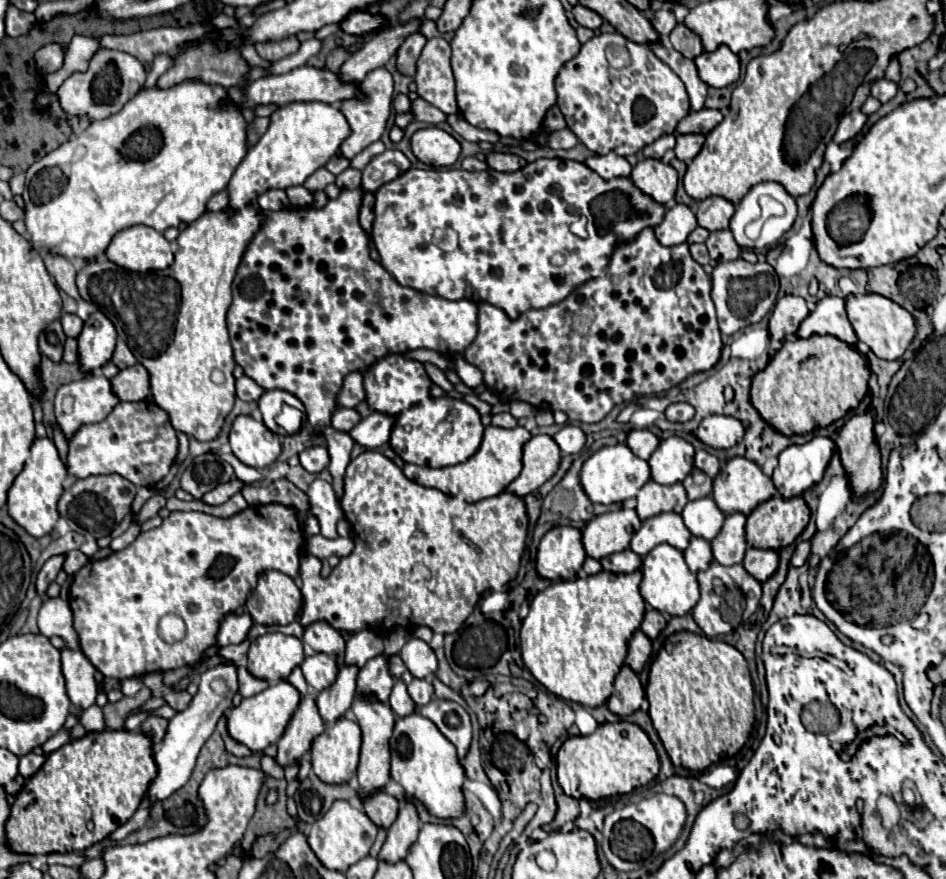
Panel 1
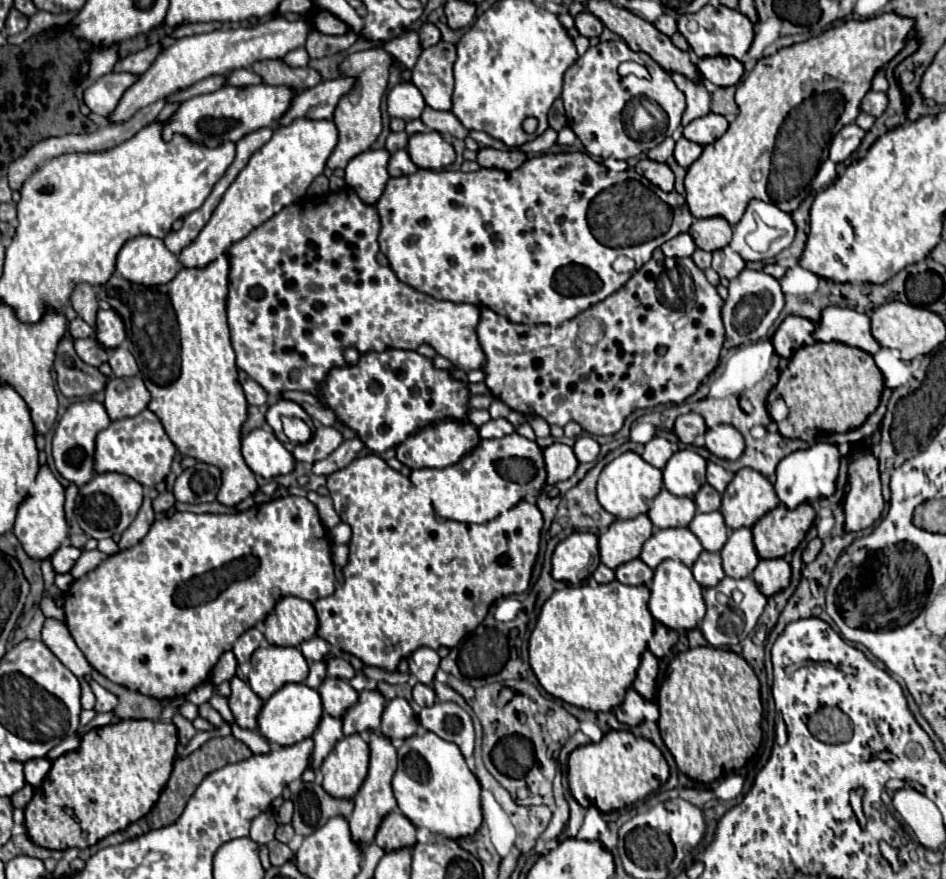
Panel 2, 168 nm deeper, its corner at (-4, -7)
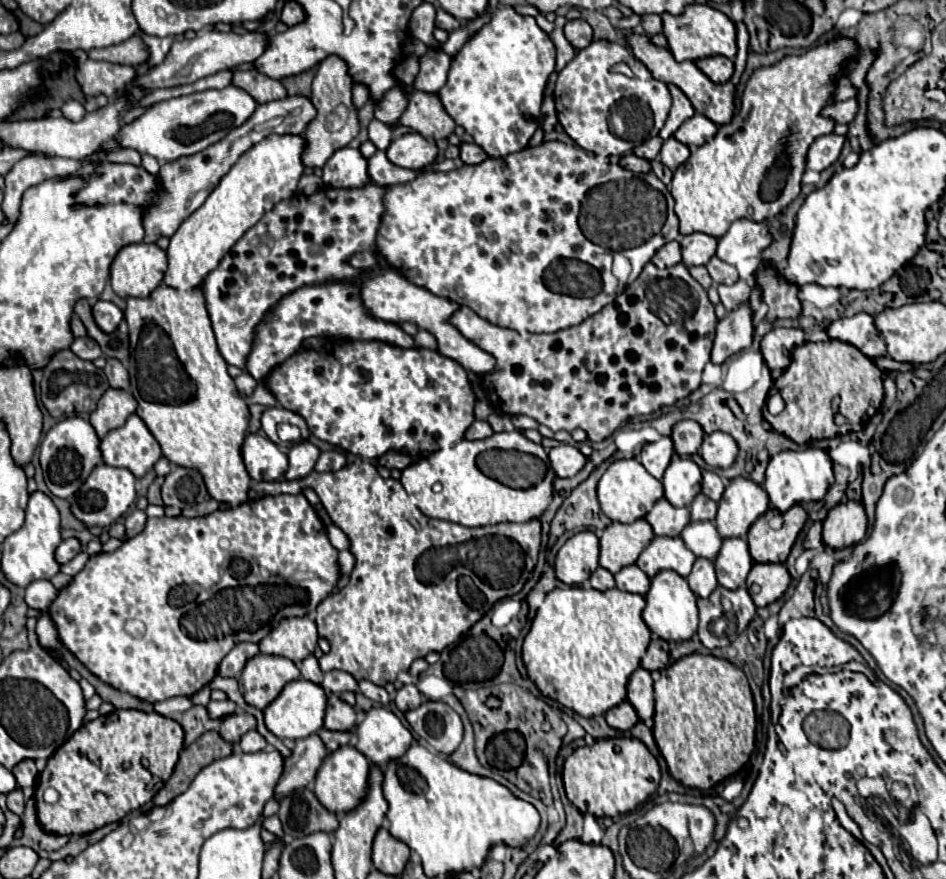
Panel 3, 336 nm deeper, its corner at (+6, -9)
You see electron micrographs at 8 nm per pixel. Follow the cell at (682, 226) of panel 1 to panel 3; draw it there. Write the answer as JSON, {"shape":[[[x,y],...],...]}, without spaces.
{"shape":[[[668,242],[664,244],[652,258],[652,262],[658,266],[658,268],[668,268],[668,266],[674,266],[678,262],[682,262],[682,254],[680,254],[680,244],[678,242]]]}

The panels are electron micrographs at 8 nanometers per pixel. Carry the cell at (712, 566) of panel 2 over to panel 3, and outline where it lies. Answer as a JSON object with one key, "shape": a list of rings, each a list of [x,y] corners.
{"shape":[[[696,558],[692,572],[686,580],[696,596],[700,596],[700,598],[710,596],[710,592],[718,586],[716,574],[714,574],[714,562],[706,560],[706,558]]]}

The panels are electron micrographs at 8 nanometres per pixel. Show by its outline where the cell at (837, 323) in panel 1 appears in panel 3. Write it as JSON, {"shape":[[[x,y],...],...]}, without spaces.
{"shape":[[[854,314],[850,318],[838,318],[826,328],[828,338],[856,346],[864,356],[878,358],[886,356],[886,342],[874,328],[874,318],[870,314]]]}

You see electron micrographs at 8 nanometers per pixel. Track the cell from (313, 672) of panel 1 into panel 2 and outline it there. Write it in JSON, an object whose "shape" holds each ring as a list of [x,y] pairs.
{"shape":[[[326,678],[318,692],[324,702],[324,712],[334,718],[344,718],[346,710],[358,702],[358,692],[340,678]]]}

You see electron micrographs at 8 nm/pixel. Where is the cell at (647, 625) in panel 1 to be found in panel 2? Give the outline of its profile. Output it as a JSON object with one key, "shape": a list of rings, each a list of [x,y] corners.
{"shape":[[[656,624],[656,630],[654,630],[654,636],[652,640],[648,642],[648,650],[656,656],[656,658],[662,658],[666,656],[672,646],[678,642],[678,634],[674,630],[668,630],[666,626],[662,624]]]}

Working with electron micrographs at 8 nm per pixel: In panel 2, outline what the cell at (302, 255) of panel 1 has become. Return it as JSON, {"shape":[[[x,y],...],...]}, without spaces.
{"shape":[[[345,187],[338,192],[326,192],[319,196],[302,198],[300,202],[282,208],[276,216],[272,216],[268,222],[260,224],[248,238],[242,238],[228,250],[230,258],[230,274],[228,274],[228,300],[226,300],[226,312],[228,312],[228,326],[230,326],[230,342],[236,352],[236,366],[244,370],[250,378],[254,378],[268,394],[278,396],[284,390],[302,390],[316,394],[318,382],[324,380],[324,374],[332,366],[344,366],[342,350],[348,346],[356,346],[360,354],[368,350],[386,350],[386,348],[402,348],[402,350],[416,350],[420,344],[430,344],[438,354],[448,358],[456,368],[462,372],[484,368],[486,356],[480,348],[480,342],[476,338],[476,322],[480,320],[480,308],[474,304],[454,304],[446,300],[436,300],[424,292],[414,290],[412,286],[400,282],[390,267],[380,266],[376,262],[378,254],[378,232],[380,232],[380,216],[376,206],[364,204],[352,188]]]}

